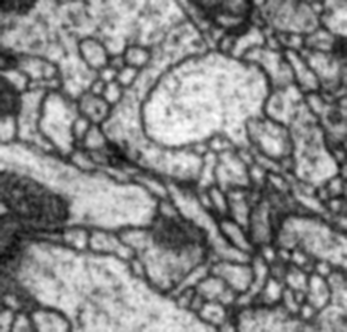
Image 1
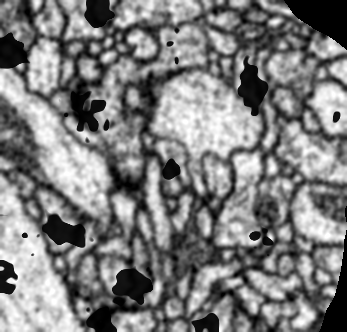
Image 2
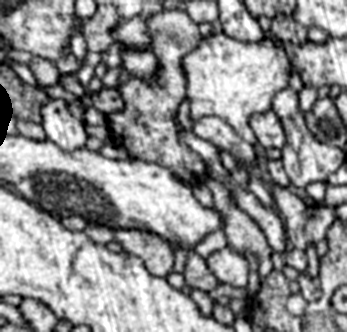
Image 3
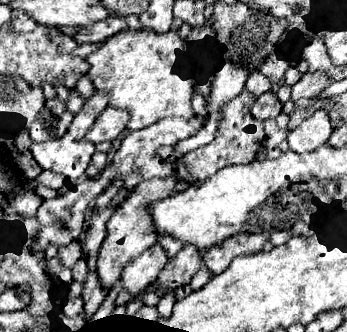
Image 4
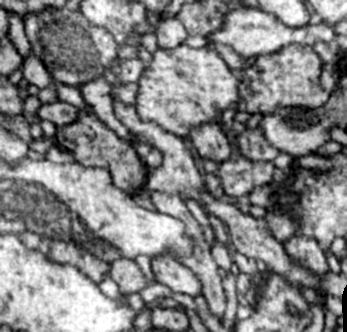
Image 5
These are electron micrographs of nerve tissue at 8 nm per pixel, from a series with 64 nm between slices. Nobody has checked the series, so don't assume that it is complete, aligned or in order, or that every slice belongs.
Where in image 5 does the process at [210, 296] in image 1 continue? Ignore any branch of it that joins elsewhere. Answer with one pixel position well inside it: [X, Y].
[123, 271]

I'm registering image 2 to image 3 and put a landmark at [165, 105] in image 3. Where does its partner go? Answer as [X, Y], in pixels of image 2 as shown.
[140, 106]

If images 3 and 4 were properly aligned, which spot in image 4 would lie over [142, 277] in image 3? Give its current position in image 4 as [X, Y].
[228, 274]

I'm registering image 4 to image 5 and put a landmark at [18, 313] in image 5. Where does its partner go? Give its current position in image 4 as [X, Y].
[288, 306]

